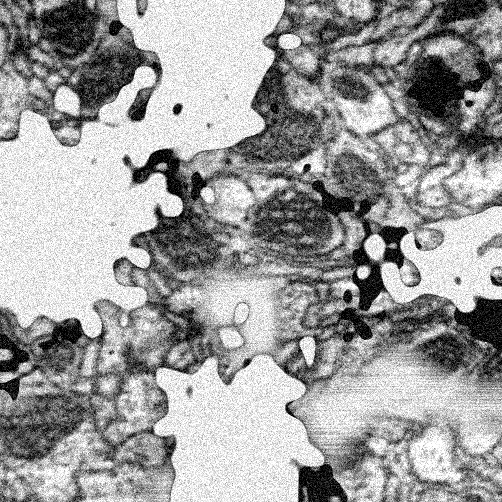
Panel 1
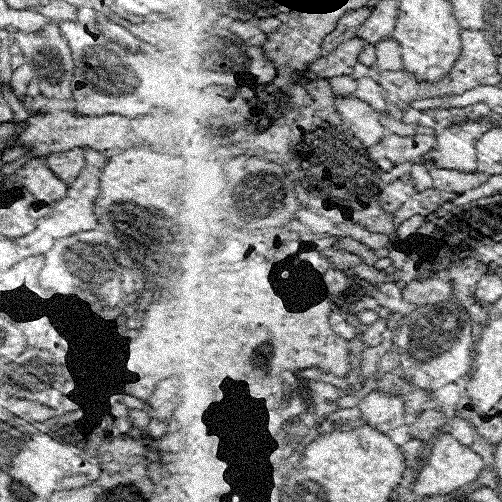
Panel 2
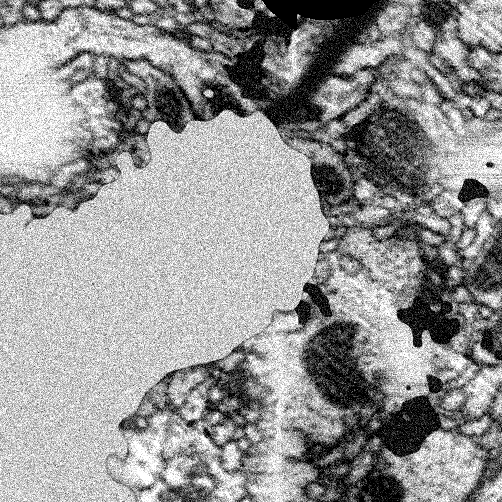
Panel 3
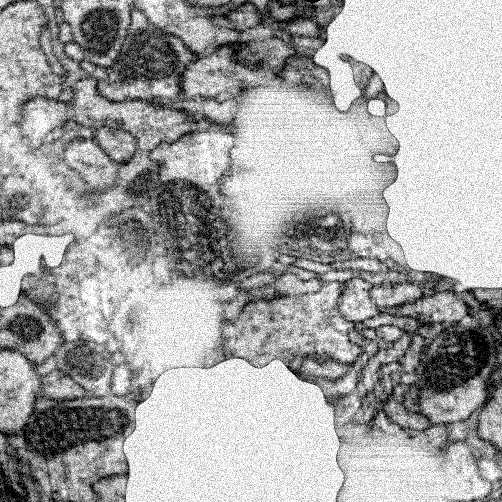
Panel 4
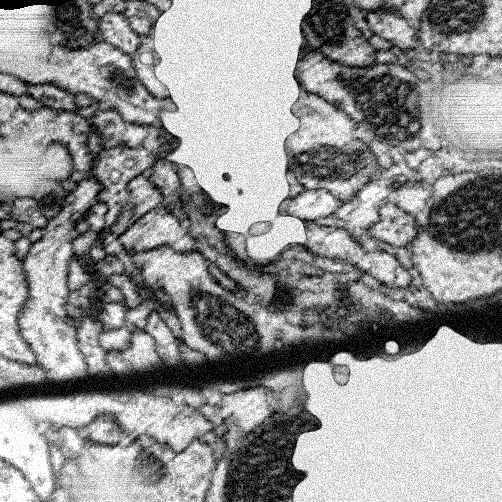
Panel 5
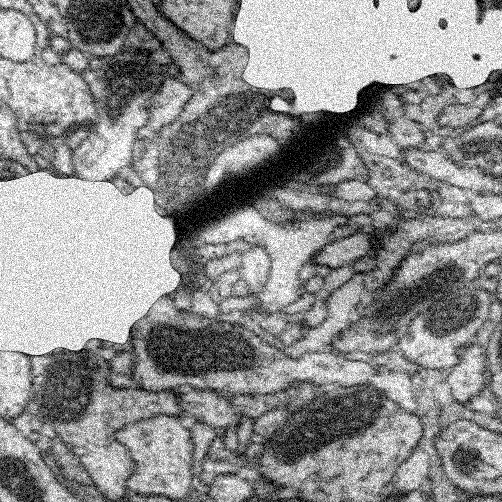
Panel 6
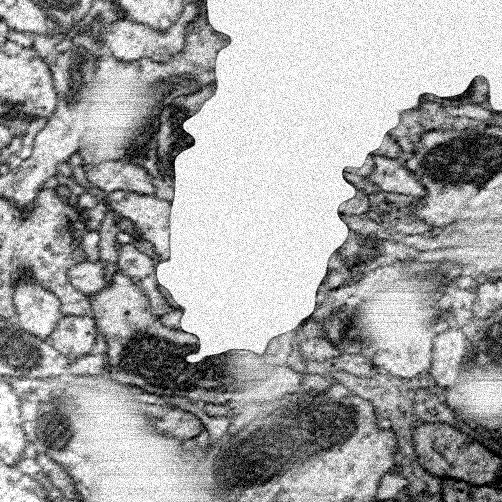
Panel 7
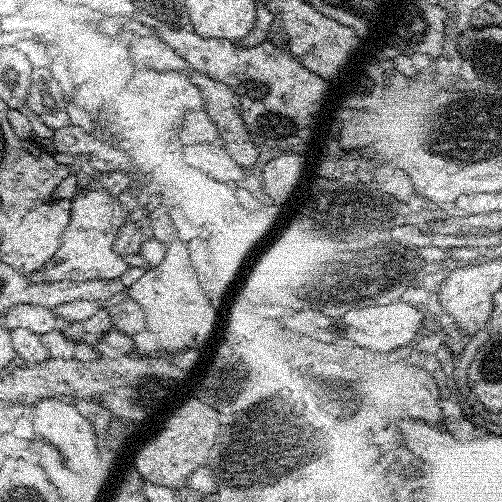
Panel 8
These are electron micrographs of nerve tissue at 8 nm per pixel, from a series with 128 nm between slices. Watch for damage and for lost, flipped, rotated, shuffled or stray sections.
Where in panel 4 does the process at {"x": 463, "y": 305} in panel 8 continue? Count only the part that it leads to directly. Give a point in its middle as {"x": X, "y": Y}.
{"x": 458, "y": 482}

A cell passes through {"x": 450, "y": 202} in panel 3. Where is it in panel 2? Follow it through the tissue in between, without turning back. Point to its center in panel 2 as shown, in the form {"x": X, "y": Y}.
{"x": 395, "y": 195}

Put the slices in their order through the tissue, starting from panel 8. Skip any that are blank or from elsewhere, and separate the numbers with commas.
8, 5, 7, 6, 1, 4, 2, 3

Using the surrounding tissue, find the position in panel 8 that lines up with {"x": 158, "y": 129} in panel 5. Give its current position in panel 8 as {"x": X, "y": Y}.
{"x": 206, "y": 60}

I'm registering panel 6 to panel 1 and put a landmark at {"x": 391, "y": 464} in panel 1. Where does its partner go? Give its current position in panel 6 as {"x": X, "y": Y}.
{"x": 430, "y": 407}

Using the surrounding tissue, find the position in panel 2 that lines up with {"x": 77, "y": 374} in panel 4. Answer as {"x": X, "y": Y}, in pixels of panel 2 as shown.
{"x": 33, "y": 387}

